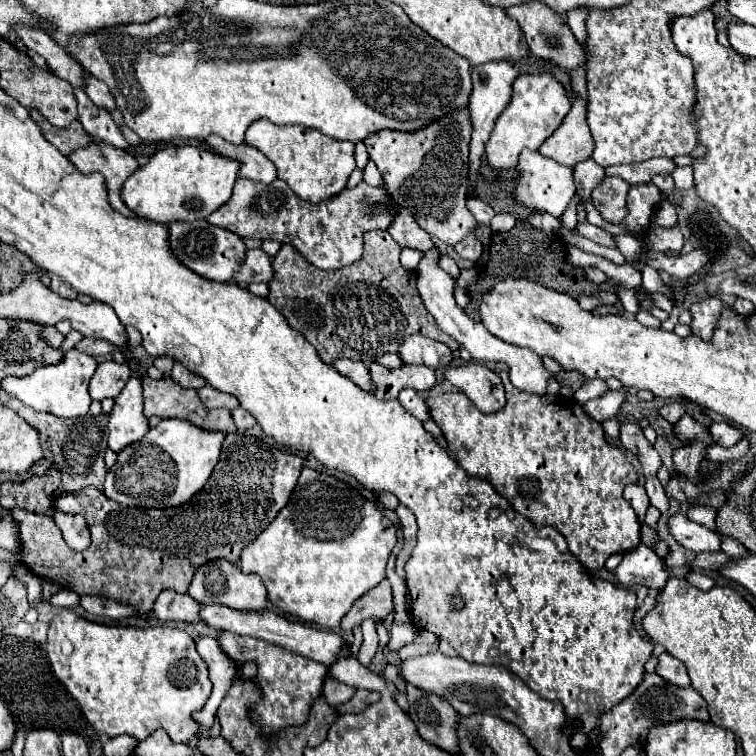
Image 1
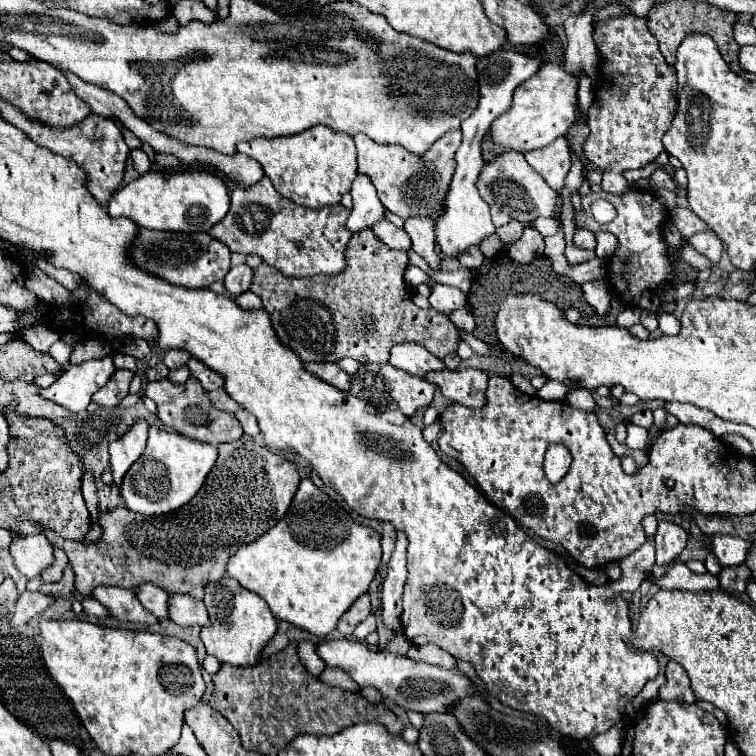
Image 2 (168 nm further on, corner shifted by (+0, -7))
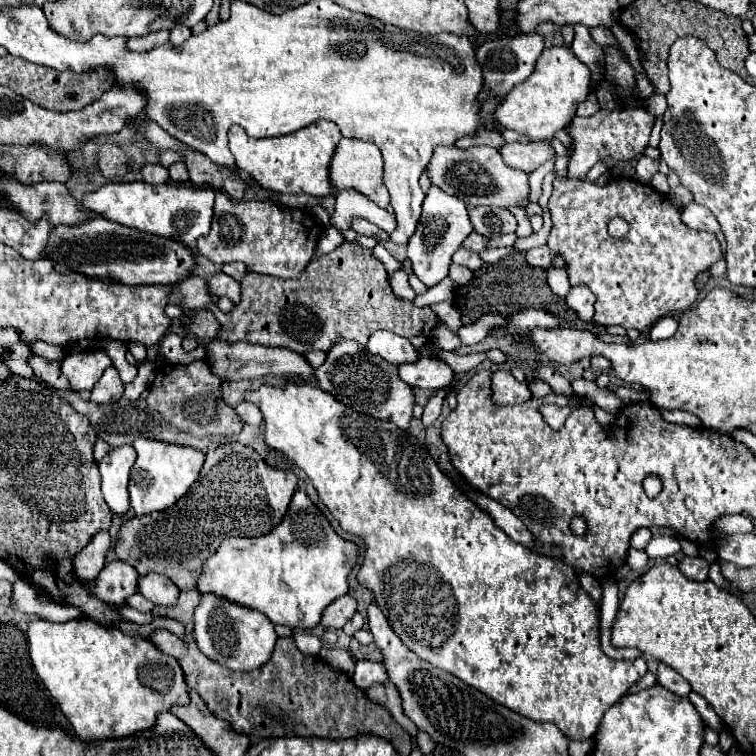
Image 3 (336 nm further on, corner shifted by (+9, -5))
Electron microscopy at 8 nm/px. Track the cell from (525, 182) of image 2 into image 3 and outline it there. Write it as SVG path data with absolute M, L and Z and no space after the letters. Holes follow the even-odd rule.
M438 145L432 161L428 163L428 179L448 195L462 199L466 205L494 205L508 209L510 205L526 203L528 175L502 163L498 149L488 145L476 145L468 149Z

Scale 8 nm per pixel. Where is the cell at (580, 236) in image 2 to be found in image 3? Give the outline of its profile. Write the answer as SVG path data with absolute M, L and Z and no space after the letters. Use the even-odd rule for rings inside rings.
M544 245L544 247L536 247L536 249L528 249L526 251L526 261L530 267L550 267L552 261L552 251Z

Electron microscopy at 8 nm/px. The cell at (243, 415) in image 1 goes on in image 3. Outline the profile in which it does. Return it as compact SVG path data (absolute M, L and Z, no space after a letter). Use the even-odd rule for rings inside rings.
M244 401L244 403L240 403L238 407L236 407L236 413L240 415L240 419L246 423L246 425L264 425L264 417L260 415L260 409L254 405L254 403L248 403L248 401Z

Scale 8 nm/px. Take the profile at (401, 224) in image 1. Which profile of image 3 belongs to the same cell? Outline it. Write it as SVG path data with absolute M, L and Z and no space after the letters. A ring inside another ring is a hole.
M354 219L354 221L352 221L352 229L354 229L356 233L374 237L374 239L378 239L378 241L386 241L386 239L390 237L386 231L378 229L374 223L370 223L370 221L366 221L366 219Z

